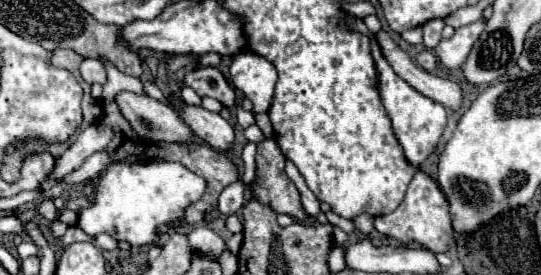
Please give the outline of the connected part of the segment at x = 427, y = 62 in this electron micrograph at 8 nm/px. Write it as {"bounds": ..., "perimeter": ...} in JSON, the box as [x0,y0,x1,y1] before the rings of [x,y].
{"bounds":[416,50,436,72],"perimeter":[[[430,50],[420,52],[420,54],[416,56],[416,62],[418,62],[418,66],[422,66],[422,68],[428,70],[428,72],[432,72],[432,70],[436,68],[436,56],[434,56],[434,52],[430,52]]]}

